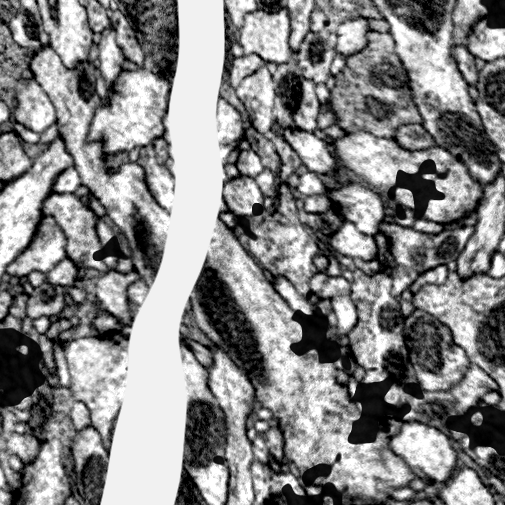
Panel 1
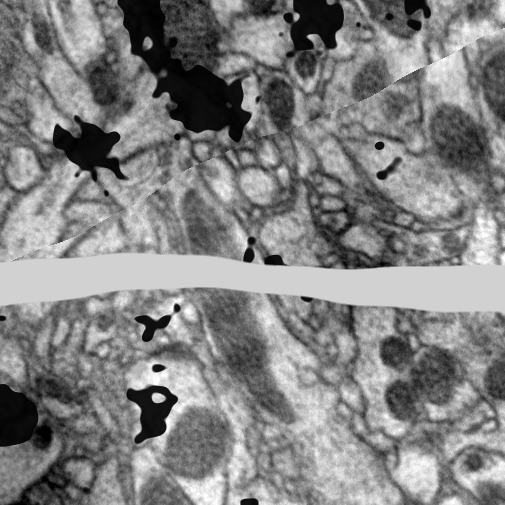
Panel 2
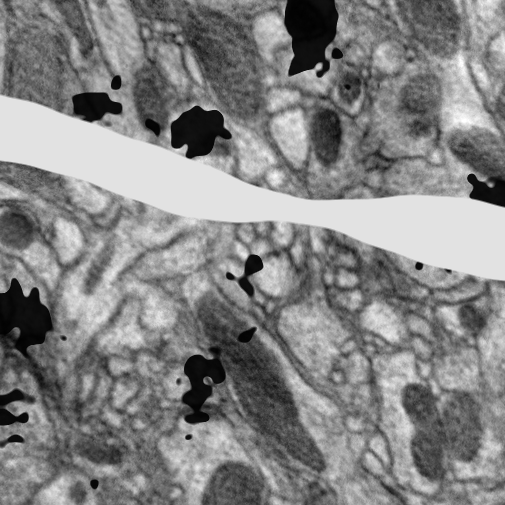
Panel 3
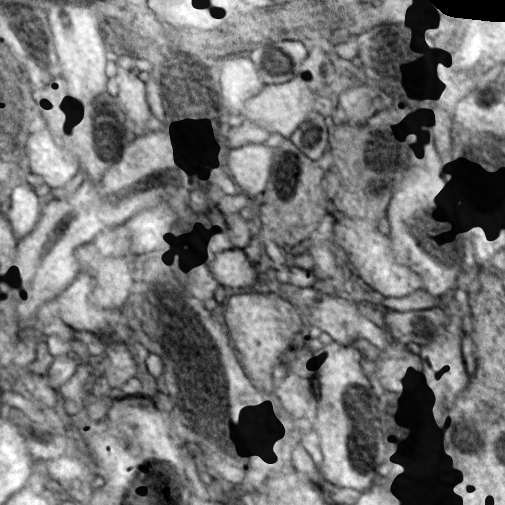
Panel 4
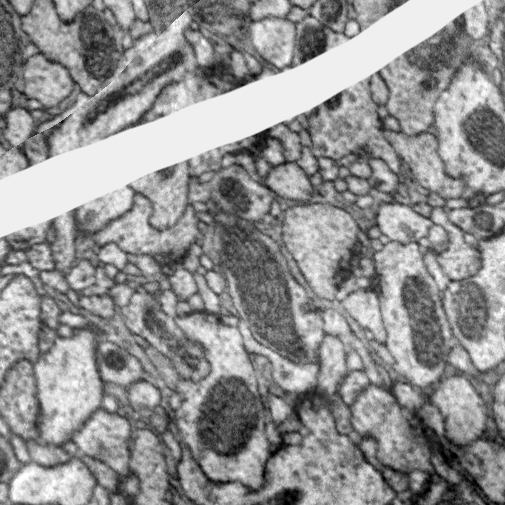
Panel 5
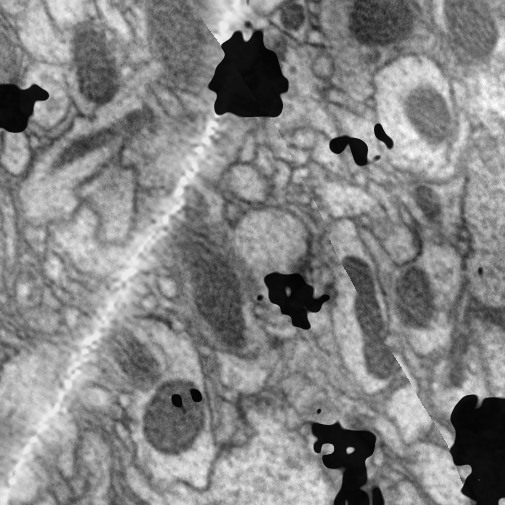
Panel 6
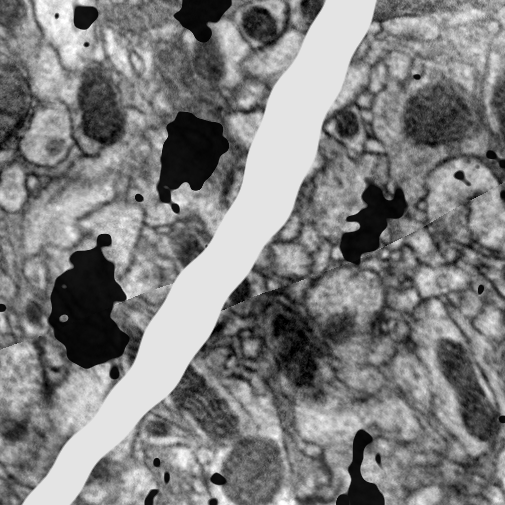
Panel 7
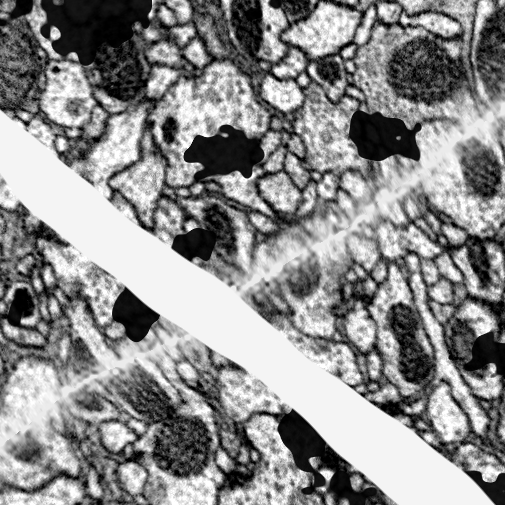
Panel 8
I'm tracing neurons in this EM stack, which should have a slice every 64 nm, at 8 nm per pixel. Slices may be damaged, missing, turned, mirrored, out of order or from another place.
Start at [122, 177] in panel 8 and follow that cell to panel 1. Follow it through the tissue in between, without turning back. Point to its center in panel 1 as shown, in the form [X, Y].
[79, 222]

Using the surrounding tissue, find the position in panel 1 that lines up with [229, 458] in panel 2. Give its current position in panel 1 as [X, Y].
[231, 443]

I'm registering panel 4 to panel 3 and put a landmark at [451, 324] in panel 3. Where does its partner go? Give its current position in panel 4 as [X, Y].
[398, 331]

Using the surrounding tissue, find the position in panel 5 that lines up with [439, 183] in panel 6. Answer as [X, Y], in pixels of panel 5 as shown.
[503, 208]

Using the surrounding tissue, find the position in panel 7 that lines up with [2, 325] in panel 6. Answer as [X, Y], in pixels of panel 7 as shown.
[51, 349]

